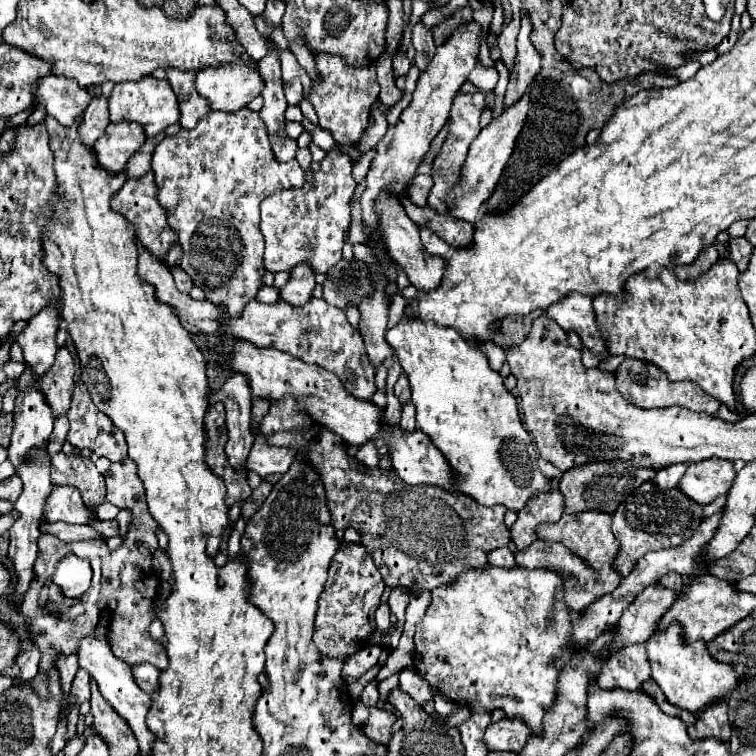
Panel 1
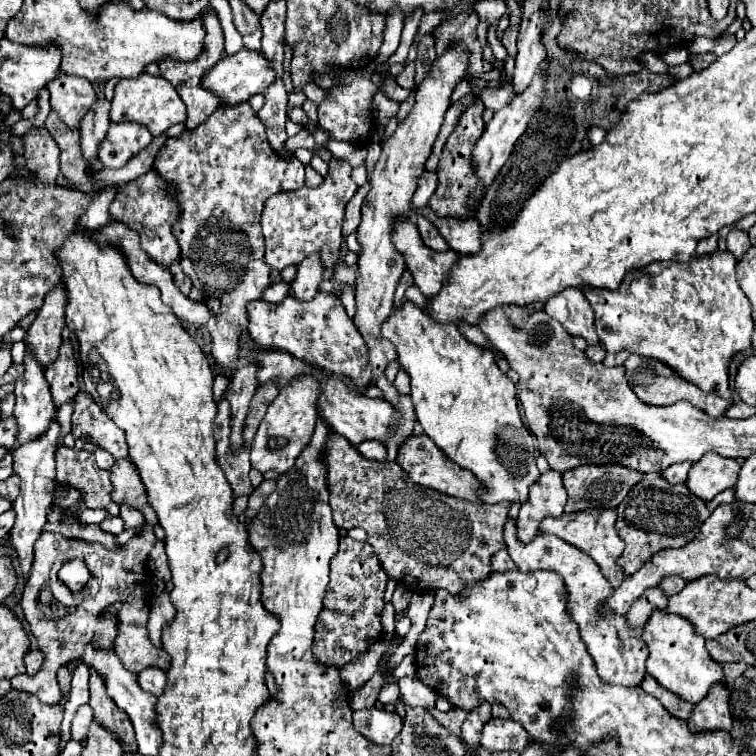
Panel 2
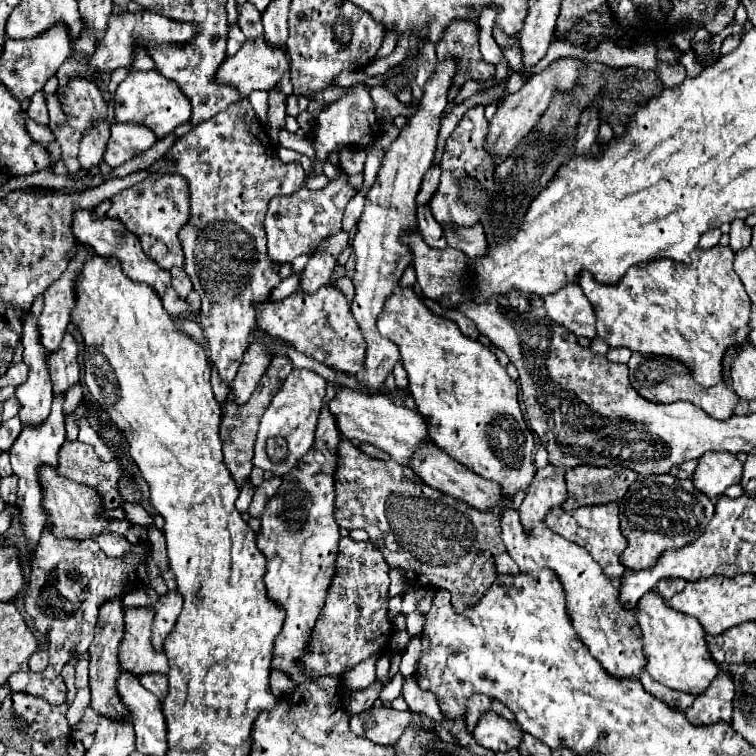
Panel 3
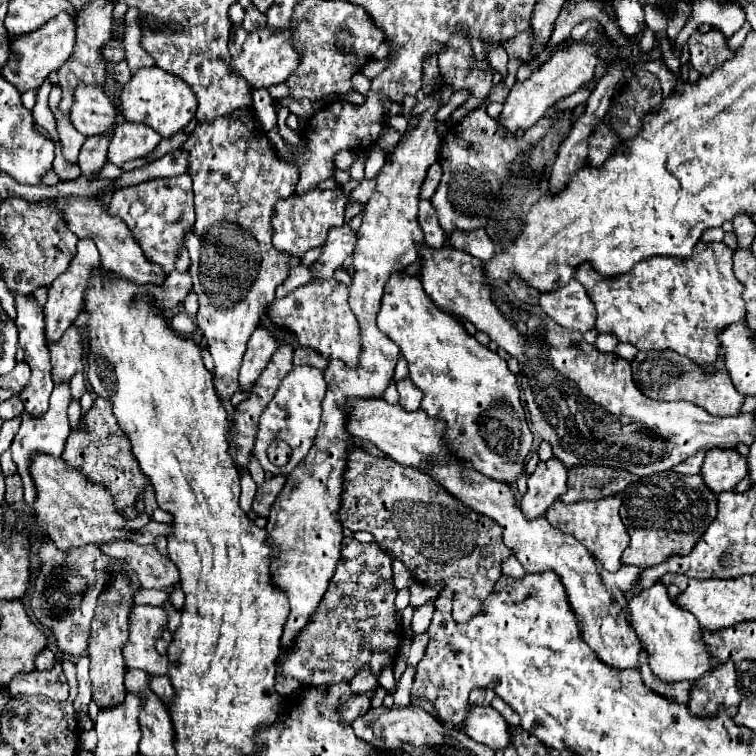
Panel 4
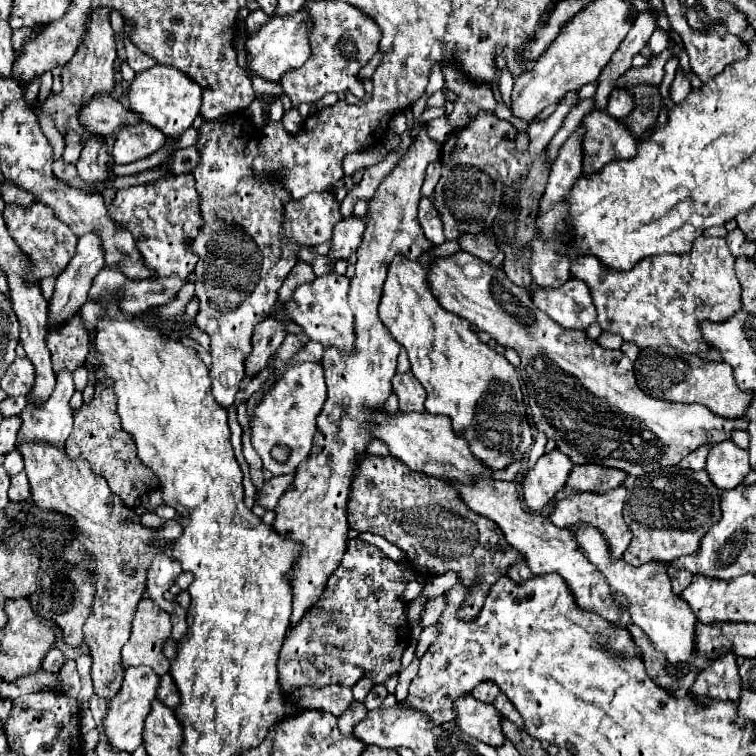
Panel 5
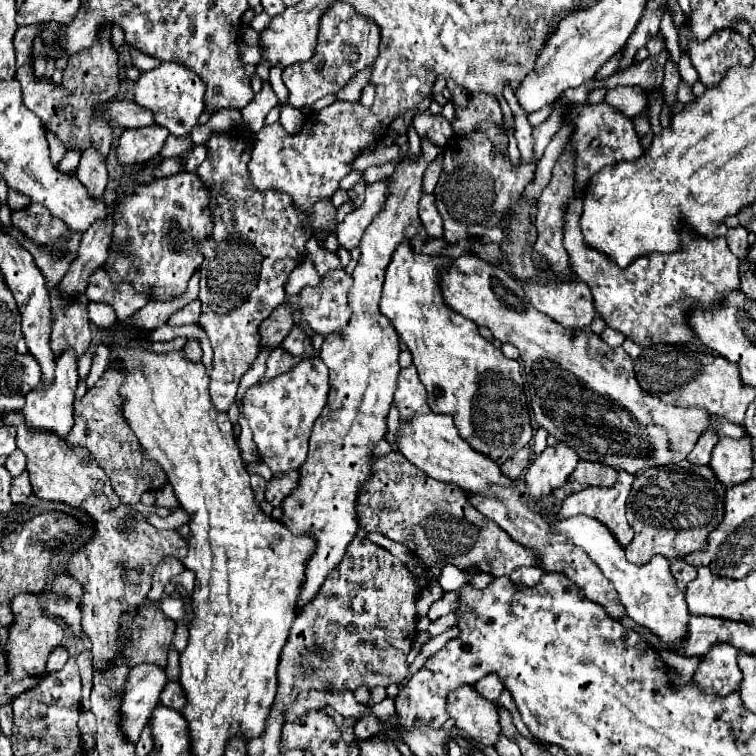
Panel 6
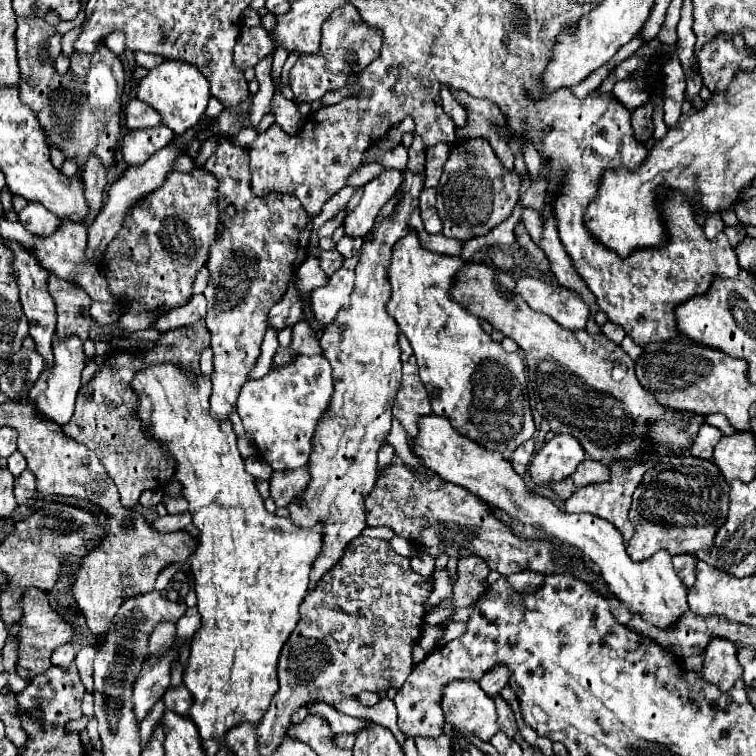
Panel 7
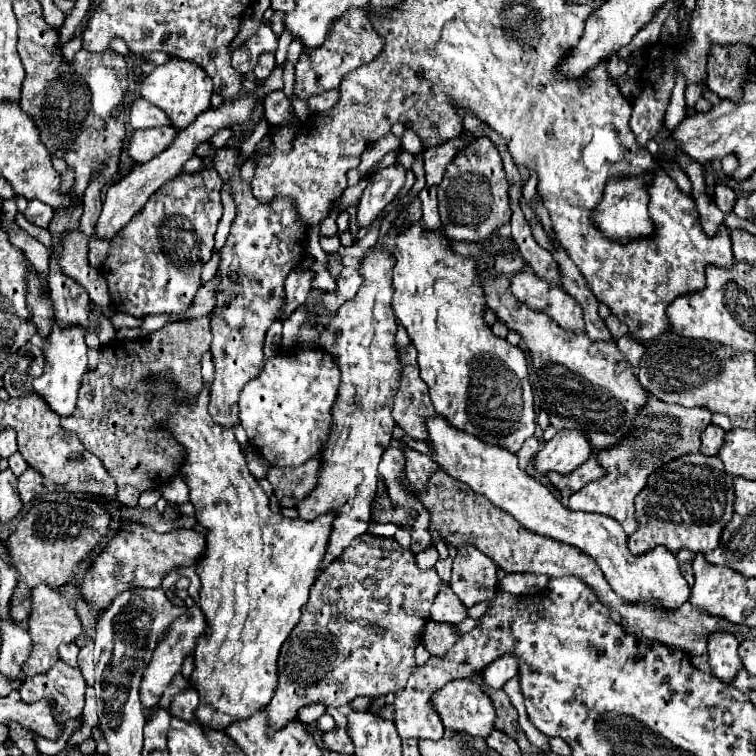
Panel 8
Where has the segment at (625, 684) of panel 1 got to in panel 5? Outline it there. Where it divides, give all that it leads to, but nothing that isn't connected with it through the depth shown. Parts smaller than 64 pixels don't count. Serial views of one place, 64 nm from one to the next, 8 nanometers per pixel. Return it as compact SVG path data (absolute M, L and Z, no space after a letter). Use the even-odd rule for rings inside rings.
M480 476L478 484L474 486L464 486L460 482L452 482L452 484L458 488L468 508L478 512L480 516L494 520L500 526L508 544L526 556L526 564L534 574L548 574L548 572L560 574L566 580L566 584L572 588L572 594L576 598L576 604L580 604L580 608L594 610L596 614L604 616L604 620L616 626L628 628L628 624L632 622L628 616L628 610L614 596L602 572L586 558L584 550L576 544L572 532L552 526L552 522L538 512L528 512L520 502L514 482L498 482L498 480Z

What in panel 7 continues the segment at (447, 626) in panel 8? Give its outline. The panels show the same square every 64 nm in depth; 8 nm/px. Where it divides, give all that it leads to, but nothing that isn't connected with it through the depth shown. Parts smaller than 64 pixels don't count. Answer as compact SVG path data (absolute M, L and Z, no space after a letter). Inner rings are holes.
M424 624L422 636L420 636L420 642L418 642L418 644L420 644L426 652L434 652L434 650L440 648L438 642L440 642L442 636L444 636L444 628L442 628L442 626L428 626L428 624Z

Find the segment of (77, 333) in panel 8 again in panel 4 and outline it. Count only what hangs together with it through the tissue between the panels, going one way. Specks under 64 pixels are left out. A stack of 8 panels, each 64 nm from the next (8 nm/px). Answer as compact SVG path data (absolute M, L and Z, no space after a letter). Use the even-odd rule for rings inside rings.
M60 382L56 384L52 396L50 396L50 408L42 414L42 416L32 416L32 414L22 414L22 426L18 430L18 434L14 436L14 442L12 442L12 458L16 460L18 464L18 474L22 476L24 480L24 502L32 508L34 504L34 498L36 498L36 488L34 488L34 482L28 474L28 464L30 464L30 458L32 454L36 452L48 452L52 456L60 456L64 452L64 444L66 444L66 438L70 436L70 420L68 420L68 404L70 404L70 382Z

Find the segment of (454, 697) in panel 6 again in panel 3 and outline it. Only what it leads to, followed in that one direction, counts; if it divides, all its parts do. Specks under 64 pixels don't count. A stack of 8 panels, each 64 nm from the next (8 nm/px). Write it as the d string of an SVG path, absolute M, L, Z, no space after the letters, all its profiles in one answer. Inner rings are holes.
M488 710L488 712L482 712L476 728L472 730L472 736L480 746L492 752L502 752L502 750L518 748L522 730L518 724L512 724L502 716L498 716L496 712Z

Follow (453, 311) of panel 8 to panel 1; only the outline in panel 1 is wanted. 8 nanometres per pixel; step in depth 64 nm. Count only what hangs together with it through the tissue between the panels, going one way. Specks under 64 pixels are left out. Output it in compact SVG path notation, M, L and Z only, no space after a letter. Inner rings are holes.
M416 316L402 318L386 332L388 344L396 350L402 370L406 372L412 388L412 402L416 406L418 428L430 436L434 446L444 454L460 478L460 492L472 496L482 506L504 504L506 508L520 510L540 490L548 490L548 478L538 470L538 452L518 416L516 398L506 390L504 378L490 368L488 358L454 330L442 328L434 322L424 322Z

